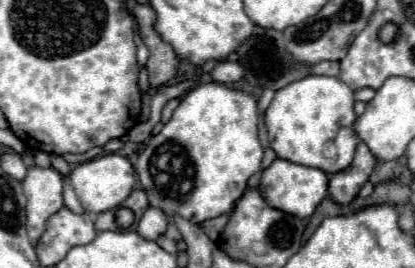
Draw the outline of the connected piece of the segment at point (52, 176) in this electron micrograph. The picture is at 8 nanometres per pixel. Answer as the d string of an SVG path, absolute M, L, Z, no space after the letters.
M30 166L26 178L22 180L22 190L26 196L28 236L30 242L36 244L44 232L46 220L64 206L62 176L54 168Z

